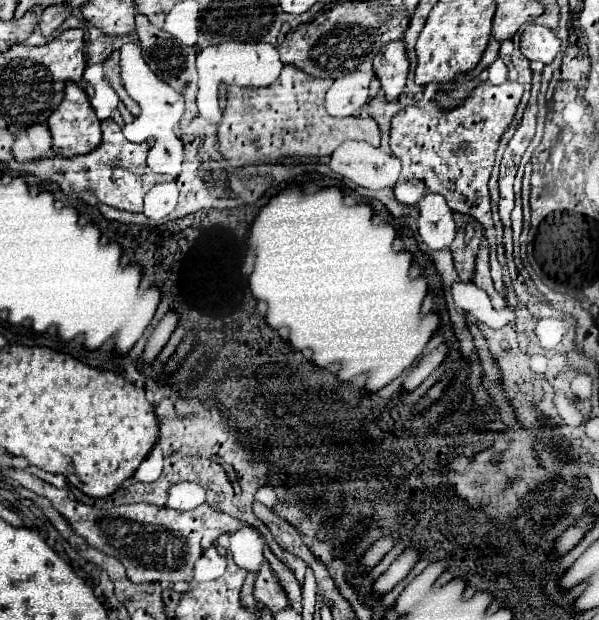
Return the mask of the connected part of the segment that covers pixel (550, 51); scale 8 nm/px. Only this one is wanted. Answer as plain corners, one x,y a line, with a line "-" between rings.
530,24
522,32
520,50
528,60
542,60
544,64
550,64
562,50
562,42
552,28

